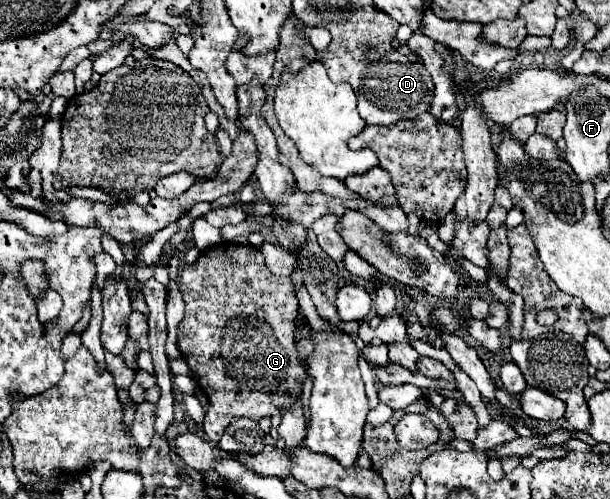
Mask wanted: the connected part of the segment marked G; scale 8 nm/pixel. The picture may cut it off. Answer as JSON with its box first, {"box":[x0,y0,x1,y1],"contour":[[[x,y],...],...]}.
{"box":[177,243,307,443],"contour":[[[219,243],[201,251],[197,261],[183,269],[179,291],[185,301],[185,317],[177,329],[177,345],[189,365],[191,377],[209,401],[209,413],[203,423],[207,439],[219,443],[233,419],[247,417],[259,421],[287,407],[285,399],[289,399],[289,391],[297,395],[297,387],[303,387],[303,379],[307,377],[307,373],[297,367],[297,351],[293,347],[293,319],[297,319],[299,305],[291,279],[273,275],[257,247]]]}

